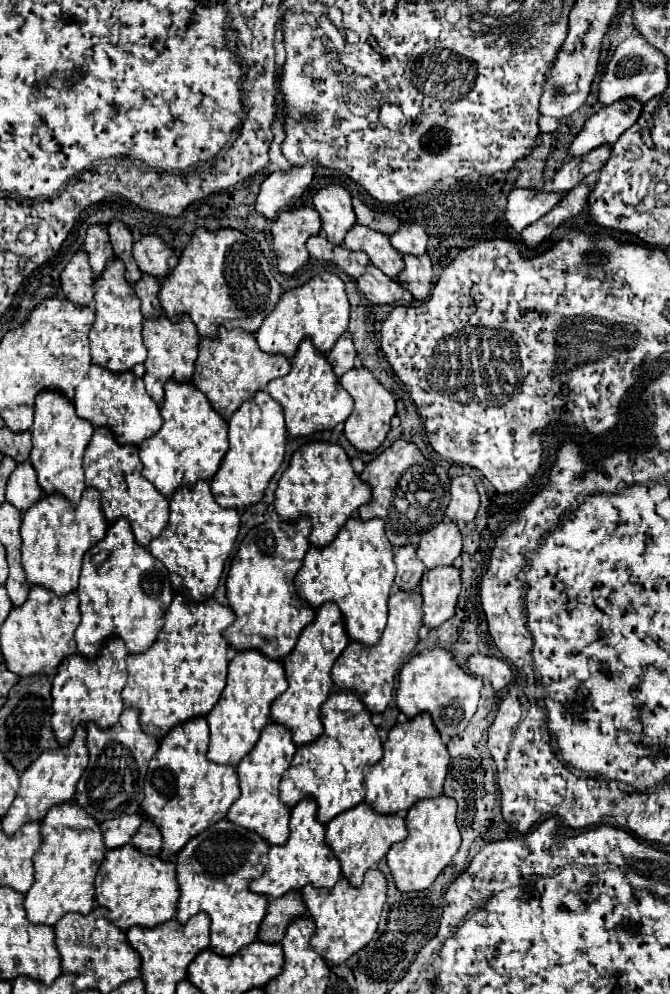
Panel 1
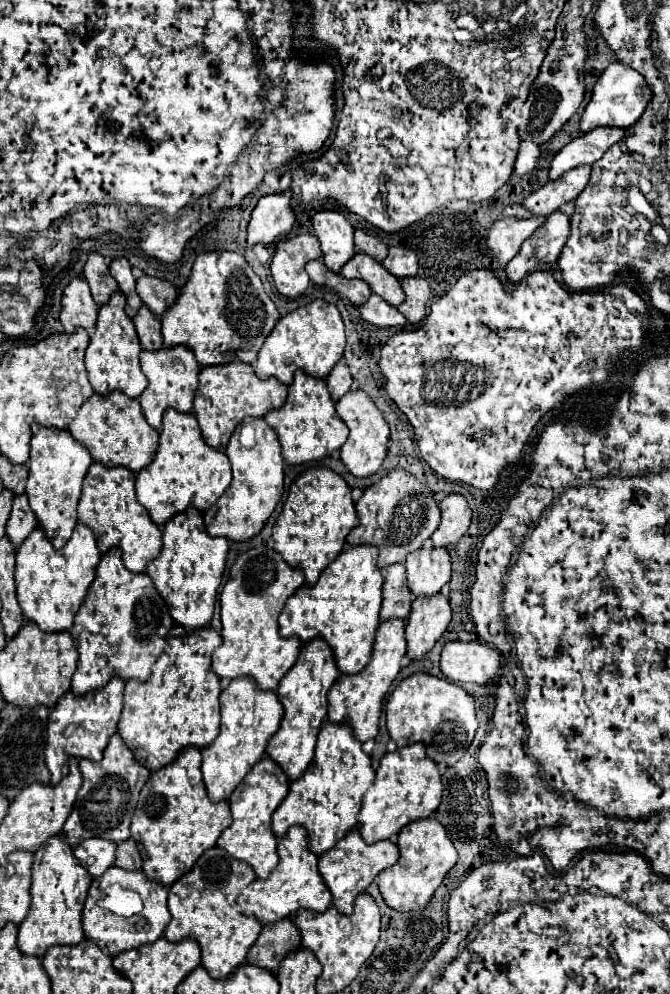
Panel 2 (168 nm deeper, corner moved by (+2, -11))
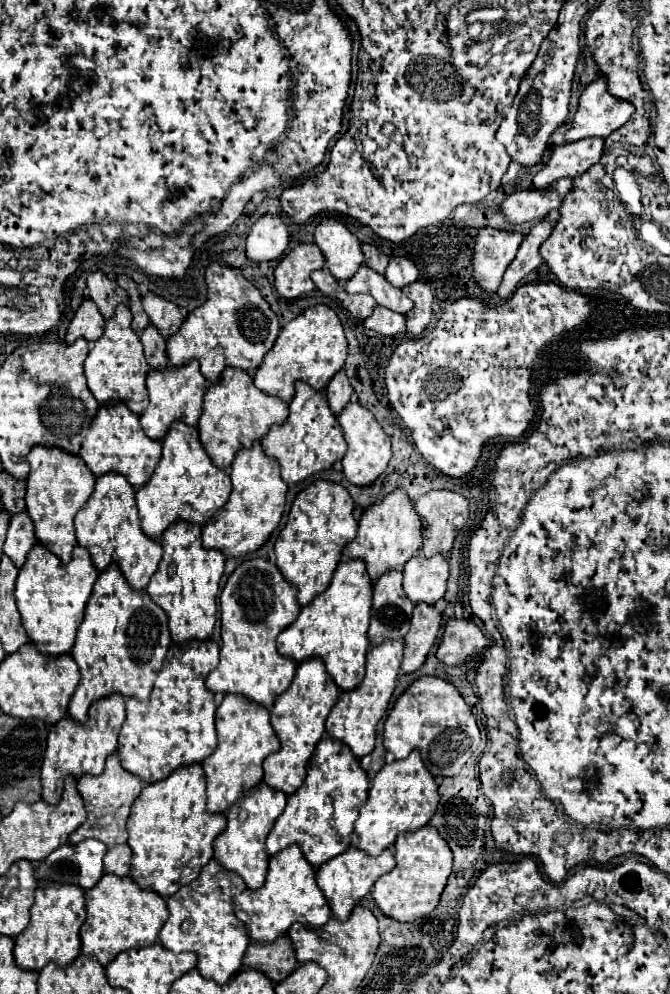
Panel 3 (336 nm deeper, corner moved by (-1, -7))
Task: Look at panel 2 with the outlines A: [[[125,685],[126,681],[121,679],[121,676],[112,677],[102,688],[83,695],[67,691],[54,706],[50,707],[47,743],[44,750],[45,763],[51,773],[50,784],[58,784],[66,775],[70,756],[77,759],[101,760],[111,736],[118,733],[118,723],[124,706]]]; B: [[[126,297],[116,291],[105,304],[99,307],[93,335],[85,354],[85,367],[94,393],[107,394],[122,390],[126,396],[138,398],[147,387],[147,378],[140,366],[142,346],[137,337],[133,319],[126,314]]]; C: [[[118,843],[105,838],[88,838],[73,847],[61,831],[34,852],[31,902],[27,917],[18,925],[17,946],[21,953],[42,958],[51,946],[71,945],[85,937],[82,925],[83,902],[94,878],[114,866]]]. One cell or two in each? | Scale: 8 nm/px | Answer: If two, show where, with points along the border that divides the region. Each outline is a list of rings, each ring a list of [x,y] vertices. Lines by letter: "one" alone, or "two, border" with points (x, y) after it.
A: one
B: one
C: two, border (74, 847), (73, 853), (75, 857), (93, 879)

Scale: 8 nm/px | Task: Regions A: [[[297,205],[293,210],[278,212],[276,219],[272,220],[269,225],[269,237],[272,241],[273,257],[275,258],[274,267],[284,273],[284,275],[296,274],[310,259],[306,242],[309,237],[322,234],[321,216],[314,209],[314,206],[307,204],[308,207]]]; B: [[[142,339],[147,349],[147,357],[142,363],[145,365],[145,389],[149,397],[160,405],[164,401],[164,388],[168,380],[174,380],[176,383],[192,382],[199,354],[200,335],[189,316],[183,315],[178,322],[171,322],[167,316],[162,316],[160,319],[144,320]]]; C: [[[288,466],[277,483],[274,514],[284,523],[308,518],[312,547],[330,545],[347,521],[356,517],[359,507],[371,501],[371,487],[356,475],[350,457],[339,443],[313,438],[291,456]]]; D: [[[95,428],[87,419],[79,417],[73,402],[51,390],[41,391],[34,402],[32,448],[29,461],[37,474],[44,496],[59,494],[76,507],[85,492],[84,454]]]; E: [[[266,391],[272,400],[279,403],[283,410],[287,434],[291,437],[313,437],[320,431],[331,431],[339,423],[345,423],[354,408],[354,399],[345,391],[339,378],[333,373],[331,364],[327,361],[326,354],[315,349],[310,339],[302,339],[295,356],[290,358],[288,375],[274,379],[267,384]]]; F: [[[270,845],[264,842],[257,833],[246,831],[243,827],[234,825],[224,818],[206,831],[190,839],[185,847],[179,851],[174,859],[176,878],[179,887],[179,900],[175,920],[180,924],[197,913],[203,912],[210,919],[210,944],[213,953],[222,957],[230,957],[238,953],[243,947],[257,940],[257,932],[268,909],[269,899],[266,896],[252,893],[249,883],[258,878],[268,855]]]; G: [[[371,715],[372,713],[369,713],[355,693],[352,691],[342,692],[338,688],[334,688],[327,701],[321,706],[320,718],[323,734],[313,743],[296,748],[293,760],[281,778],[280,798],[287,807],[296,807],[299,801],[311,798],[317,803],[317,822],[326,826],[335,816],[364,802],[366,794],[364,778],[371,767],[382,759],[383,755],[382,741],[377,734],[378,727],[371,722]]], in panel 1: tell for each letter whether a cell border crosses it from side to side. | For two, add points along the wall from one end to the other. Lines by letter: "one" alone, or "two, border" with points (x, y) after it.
A: one
B: one
C: one
D: one
E: one
F: one
G: one

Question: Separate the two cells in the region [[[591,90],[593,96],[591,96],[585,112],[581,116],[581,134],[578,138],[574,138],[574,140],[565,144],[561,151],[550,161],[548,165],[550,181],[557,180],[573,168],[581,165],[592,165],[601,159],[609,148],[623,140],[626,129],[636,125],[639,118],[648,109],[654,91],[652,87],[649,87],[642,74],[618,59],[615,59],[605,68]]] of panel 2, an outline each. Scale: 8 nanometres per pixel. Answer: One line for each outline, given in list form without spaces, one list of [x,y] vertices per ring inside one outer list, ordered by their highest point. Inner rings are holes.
[[[615,59],[605,68],[591,90],[593,96],[586,105],[583,116],[581,116],[581,133],[590,132],[600,128],[600,126],[617,126],[629,129],[629,127],[636,125],[652,102],[654,91],[652,87],[649,87],[642,74],[618,59]]]
[[[600,126],[590,132],[581,133],[561,148],[549,163],[548,178],[557,180],[565,172],[581,165],[592,165],[603,154],[625,137],[626,128]]]

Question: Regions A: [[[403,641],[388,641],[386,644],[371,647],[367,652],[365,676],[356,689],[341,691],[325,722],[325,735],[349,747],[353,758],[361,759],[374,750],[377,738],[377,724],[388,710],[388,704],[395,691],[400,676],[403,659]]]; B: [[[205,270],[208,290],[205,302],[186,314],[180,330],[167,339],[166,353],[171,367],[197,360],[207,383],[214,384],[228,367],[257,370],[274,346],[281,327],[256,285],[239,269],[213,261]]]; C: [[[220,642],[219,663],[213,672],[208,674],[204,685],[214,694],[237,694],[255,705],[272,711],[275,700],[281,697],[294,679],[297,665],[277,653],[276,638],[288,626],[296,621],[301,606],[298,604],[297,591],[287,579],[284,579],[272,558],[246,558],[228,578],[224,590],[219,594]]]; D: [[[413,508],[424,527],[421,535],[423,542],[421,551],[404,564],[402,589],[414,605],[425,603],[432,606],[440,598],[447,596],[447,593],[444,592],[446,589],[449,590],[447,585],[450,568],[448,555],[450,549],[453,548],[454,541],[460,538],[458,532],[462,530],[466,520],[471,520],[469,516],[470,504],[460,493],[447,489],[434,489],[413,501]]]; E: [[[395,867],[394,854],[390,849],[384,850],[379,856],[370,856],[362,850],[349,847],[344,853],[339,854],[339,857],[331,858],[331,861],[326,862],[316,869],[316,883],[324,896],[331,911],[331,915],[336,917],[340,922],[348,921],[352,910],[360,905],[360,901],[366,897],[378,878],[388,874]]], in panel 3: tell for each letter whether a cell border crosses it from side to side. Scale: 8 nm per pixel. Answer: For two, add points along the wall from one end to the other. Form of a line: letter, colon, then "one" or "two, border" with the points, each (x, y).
A: one
B: one
C: one
D: two, border (419, 552), (426, 557), (437, 554), (447, 557)
E: one

